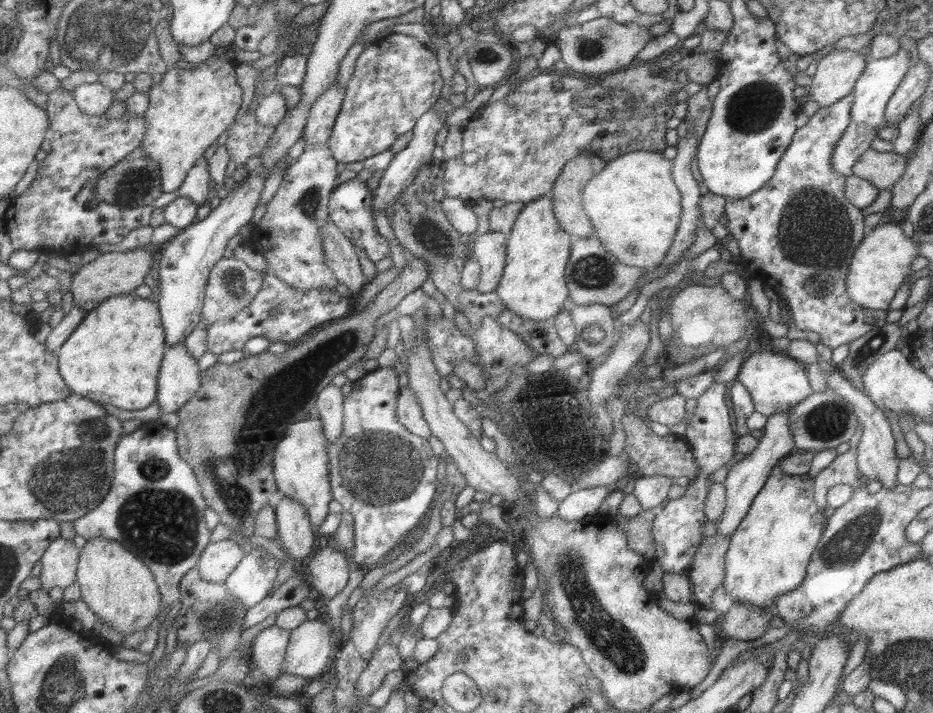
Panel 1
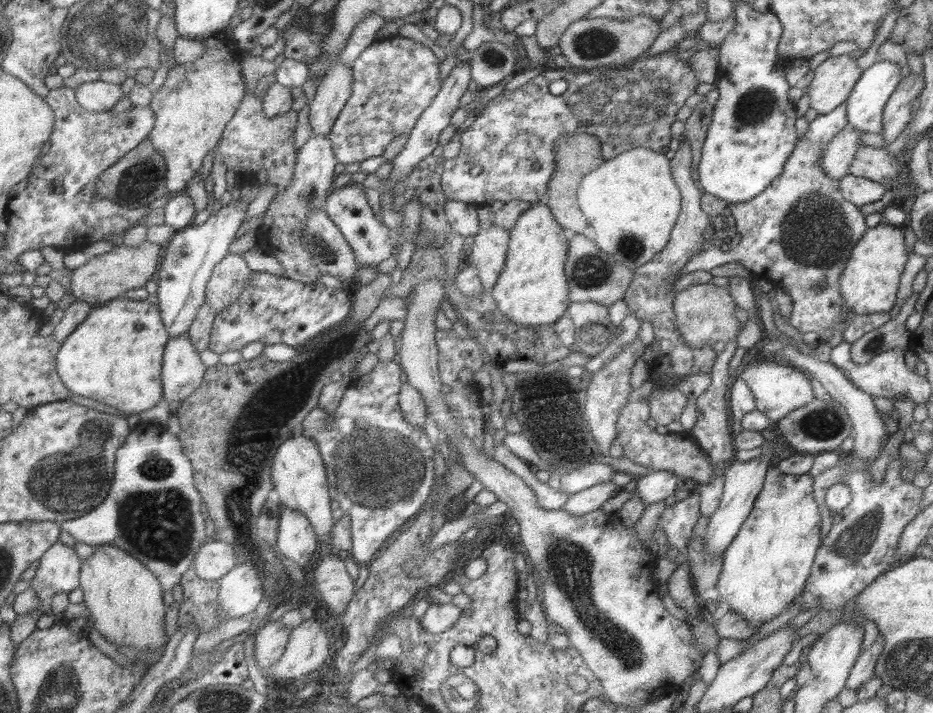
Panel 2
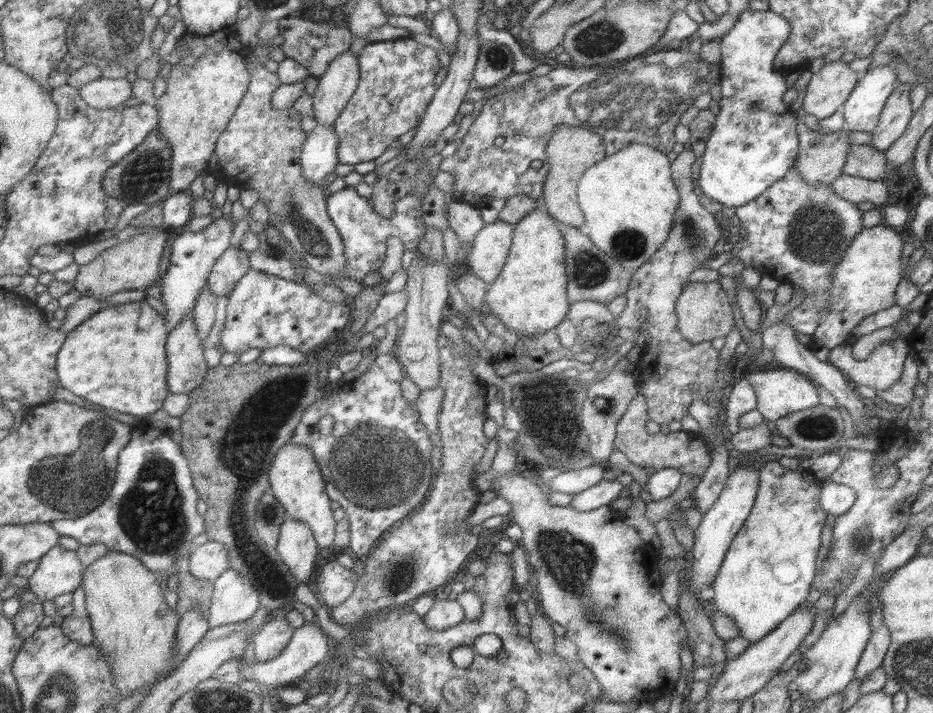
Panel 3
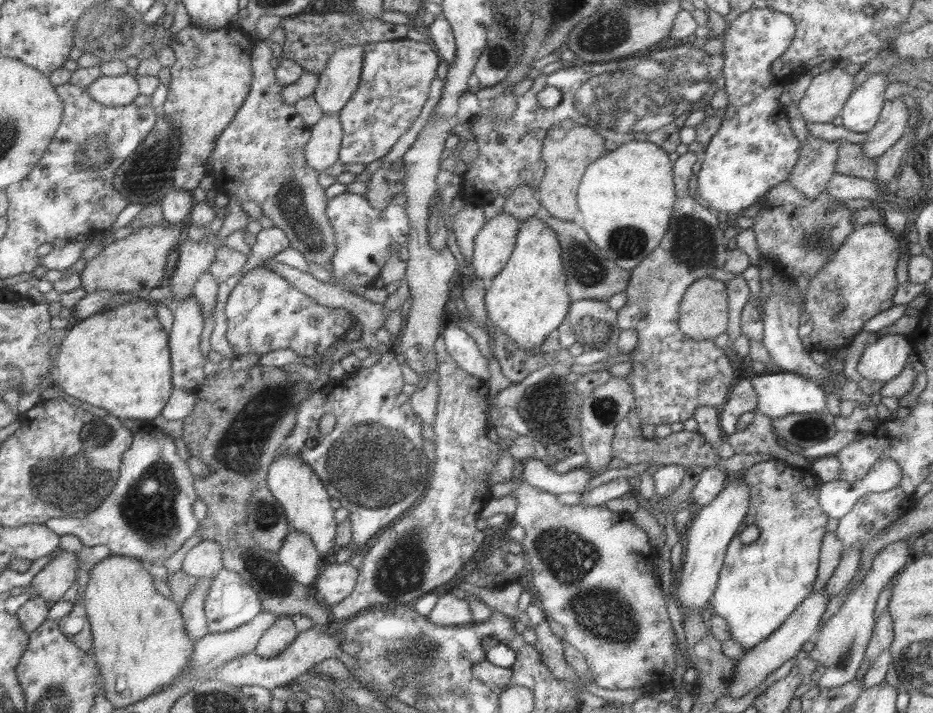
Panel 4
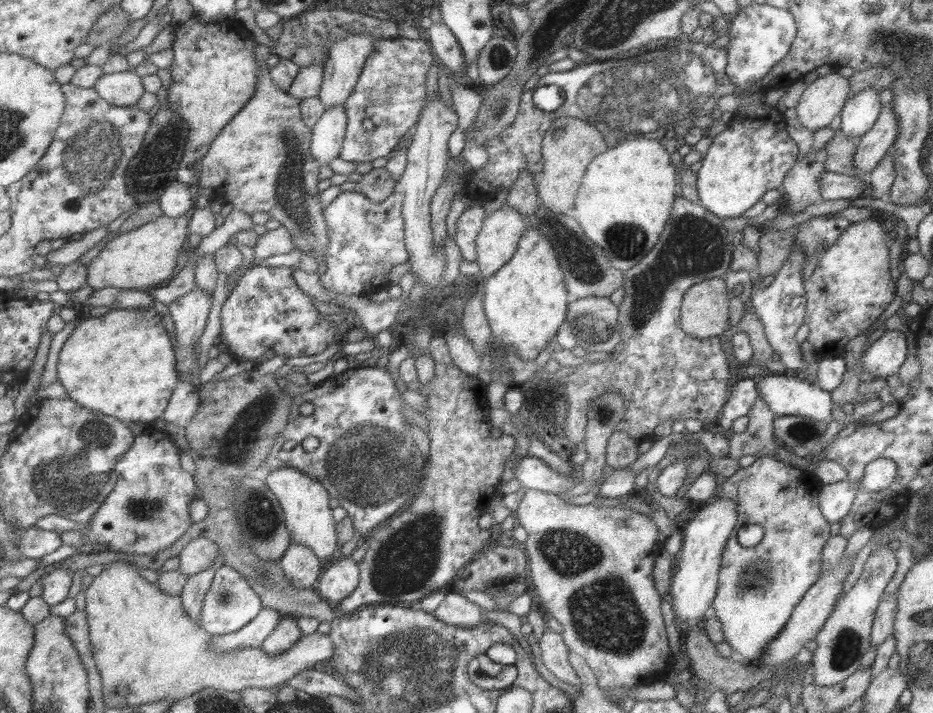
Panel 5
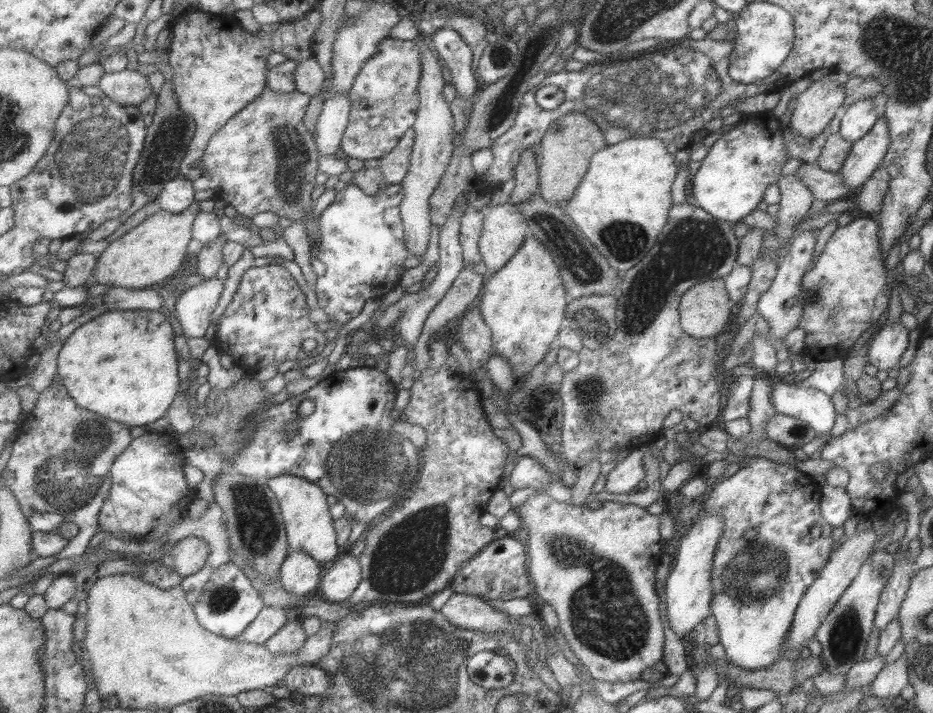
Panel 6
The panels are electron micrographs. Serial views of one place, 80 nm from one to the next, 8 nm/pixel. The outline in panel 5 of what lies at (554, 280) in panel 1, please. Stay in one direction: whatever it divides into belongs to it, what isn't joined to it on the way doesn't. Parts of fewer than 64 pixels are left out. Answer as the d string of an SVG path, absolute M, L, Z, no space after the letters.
M527 226L513 256L480 287L491 339L507 346L519 358L536 357L565 320L568 296L562 270L552 242L535 227Z

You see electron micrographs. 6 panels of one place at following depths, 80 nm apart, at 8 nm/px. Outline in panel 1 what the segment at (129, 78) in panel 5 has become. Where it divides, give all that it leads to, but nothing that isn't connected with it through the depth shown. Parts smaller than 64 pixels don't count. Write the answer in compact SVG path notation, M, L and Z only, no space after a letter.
M100 82L87 83L78 86L72 91L81 110L84 110L91 116L101 116L111 108L113 104L113 93L108 86Z

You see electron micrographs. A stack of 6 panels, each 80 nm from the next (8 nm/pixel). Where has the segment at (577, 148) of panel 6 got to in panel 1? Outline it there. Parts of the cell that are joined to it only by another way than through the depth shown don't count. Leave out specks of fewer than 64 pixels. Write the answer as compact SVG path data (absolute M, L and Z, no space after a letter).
M582 148L582 152L575 158L568 160L561 169L559 176L555 179L549 194L553 203L553 212L559 226L572 238L585 238L593 232L593 225L590 218L585 214L582 207L583 187L590 178L593 178L604 166L606 162L594 152Z

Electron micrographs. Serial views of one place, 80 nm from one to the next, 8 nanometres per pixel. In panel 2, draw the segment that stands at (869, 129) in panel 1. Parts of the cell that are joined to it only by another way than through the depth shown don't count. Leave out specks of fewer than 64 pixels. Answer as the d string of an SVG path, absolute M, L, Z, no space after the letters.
M847 123L837 134L833 135L833 138L827 144L824 144L822 150L822 156L820 156L820 167L825 171L825 176L832 178L831 180L839 181L848 173L849 165L853 160L856 150L861 145L861 135L864 132L851 126Z

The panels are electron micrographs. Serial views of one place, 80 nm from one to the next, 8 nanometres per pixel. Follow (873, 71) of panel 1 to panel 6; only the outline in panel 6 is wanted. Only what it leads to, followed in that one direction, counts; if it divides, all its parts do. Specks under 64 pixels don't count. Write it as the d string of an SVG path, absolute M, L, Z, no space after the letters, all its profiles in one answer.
M873 97L860 98L841 110L838 133L844 139L855 142L869 132L878 119L877 113L873 107Z

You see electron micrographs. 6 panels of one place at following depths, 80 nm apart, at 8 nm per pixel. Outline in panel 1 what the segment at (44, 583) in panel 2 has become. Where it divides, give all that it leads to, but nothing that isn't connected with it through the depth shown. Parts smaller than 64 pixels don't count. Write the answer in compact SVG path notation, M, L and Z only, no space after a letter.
M59 537L48 546L41 562L41 589L46 592L55 586L66 589L77 580L80 548L75 546L73 539Z

